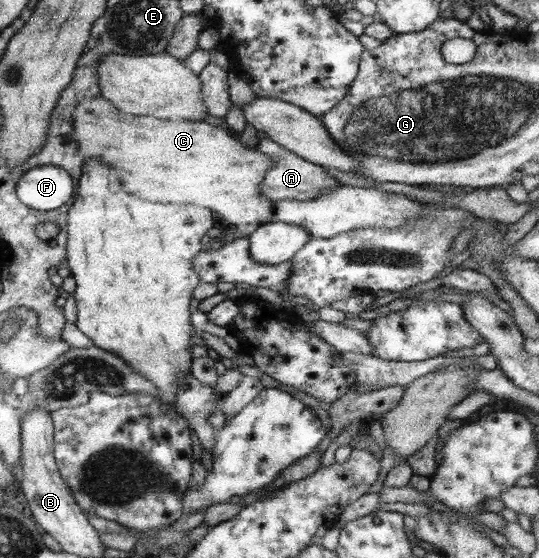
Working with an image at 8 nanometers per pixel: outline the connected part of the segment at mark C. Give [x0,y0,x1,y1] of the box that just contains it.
[72,97,276,225]

